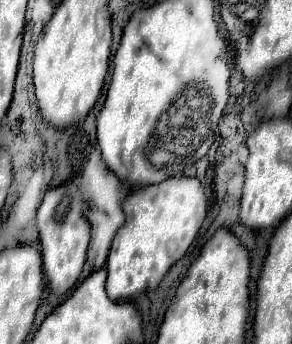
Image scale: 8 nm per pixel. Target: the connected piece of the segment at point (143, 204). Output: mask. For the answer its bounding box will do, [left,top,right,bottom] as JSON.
[106,177,208,301]

